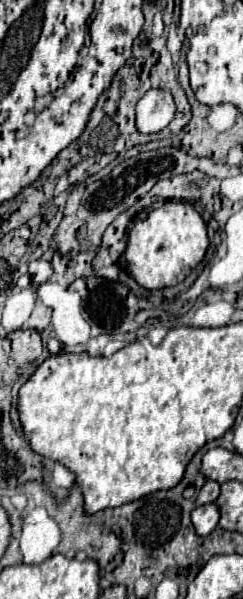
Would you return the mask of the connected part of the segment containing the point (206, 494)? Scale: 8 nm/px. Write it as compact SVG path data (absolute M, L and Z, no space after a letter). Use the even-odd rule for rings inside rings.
M208 480L208 482L202 486L202 490L200 490L198 498L196 498L196 506L214 502L214 500L218 498L218 492L220 492L220 484L214 484L212 480Z

